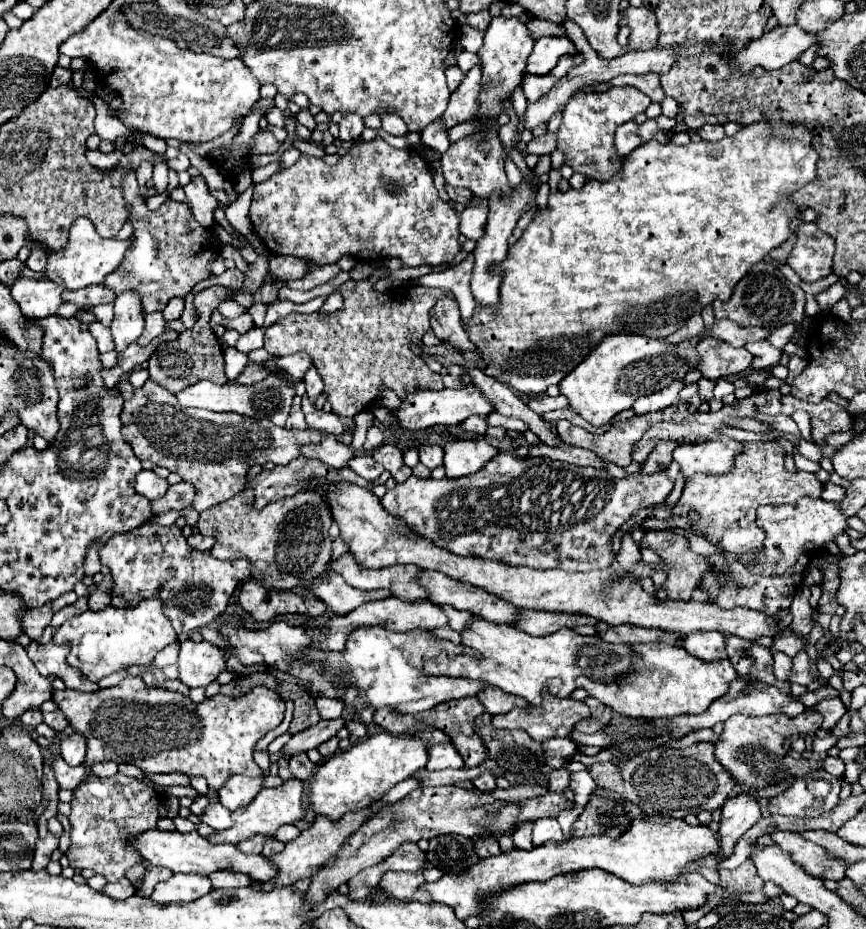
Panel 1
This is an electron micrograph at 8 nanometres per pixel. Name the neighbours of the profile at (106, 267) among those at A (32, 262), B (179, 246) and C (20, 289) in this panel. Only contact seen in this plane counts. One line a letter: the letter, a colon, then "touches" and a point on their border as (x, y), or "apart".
A: touches (46, 261)
B: touches (120, 262)
C: touches (59, 281)

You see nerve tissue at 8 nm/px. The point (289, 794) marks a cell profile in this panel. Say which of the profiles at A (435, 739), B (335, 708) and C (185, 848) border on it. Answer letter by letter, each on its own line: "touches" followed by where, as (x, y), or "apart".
A: apart
B: apart
C: touches (219, 843)

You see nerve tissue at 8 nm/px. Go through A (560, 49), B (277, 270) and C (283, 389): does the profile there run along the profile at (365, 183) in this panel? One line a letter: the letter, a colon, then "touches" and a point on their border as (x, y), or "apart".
A: apart
B: touches (294, 256)
C: apart

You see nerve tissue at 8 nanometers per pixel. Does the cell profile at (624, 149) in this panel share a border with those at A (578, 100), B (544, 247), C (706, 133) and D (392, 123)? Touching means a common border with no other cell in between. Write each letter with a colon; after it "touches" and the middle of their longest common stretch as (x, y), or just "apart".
A: touches (613, 138)
B: touches (633, 151)
C: apart
D: apart

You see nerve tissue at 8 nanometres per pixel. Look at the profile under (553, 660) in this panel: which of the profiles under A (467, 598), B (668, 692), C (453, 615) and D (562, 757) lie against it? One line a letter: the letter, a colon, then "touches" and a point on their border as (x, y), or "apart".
A: touches (491, 621)
B: touches (607, 681)
C: touches (467, 623)
D: apart

